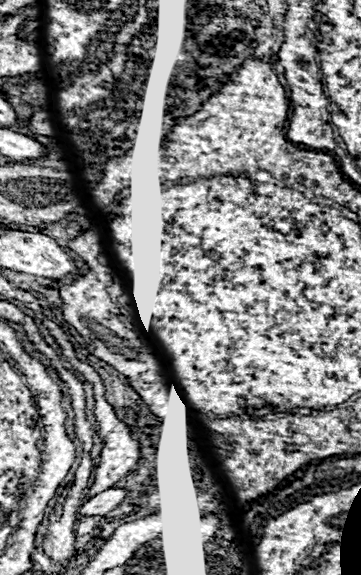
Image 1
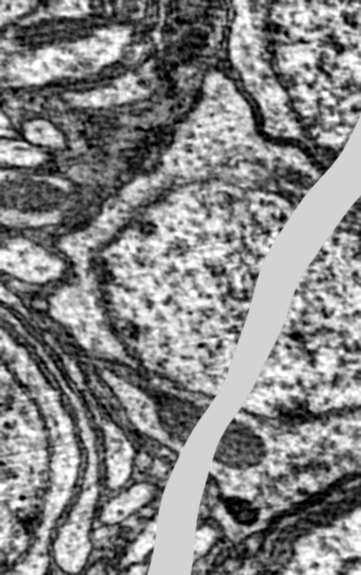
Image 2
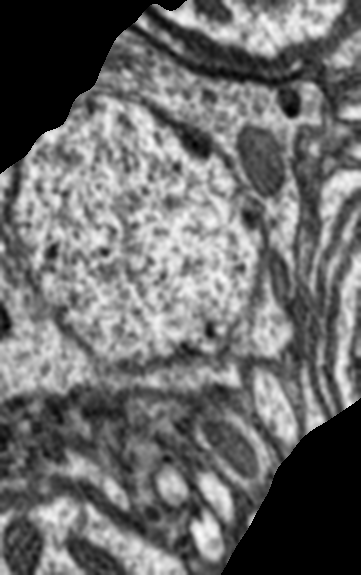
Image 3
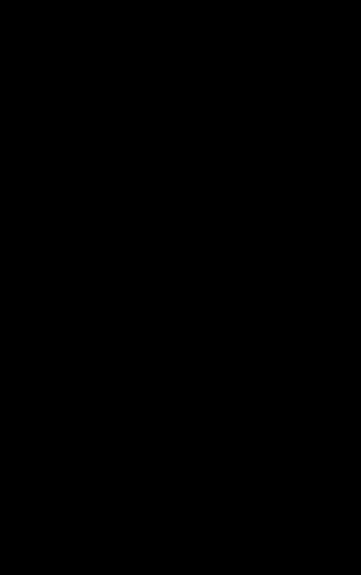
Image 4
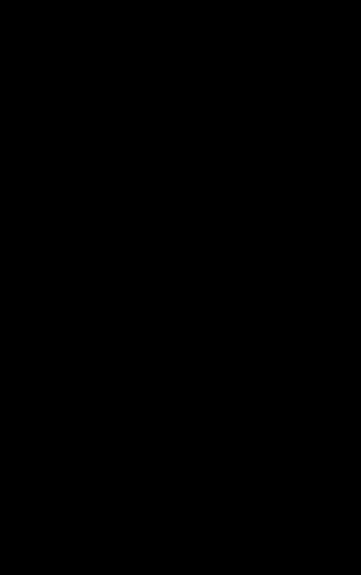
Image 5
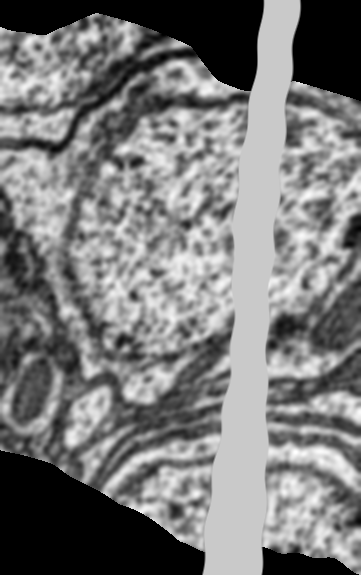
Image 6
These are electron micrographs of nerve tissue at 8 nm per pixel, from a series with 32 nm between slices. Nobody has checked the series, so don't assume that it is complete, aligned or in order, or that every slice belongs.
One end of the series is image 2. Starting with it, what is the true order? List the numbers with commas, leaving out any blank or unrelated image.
2, 6, 3, 1

